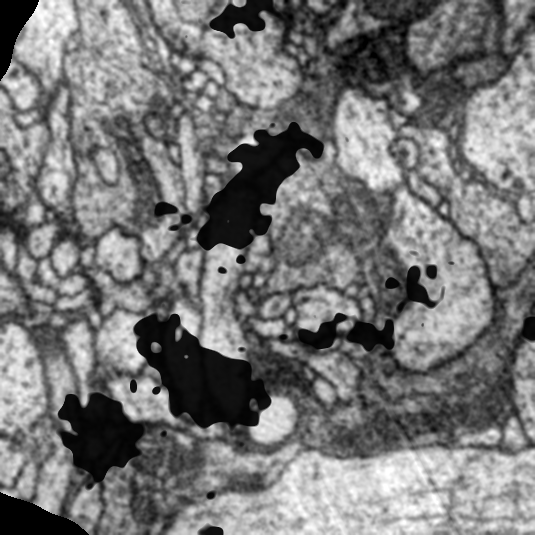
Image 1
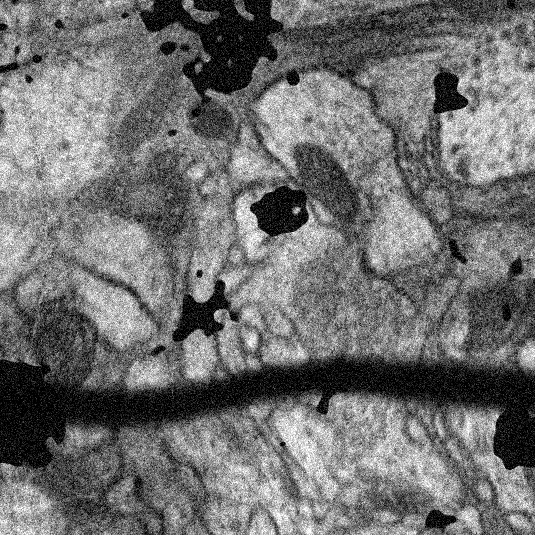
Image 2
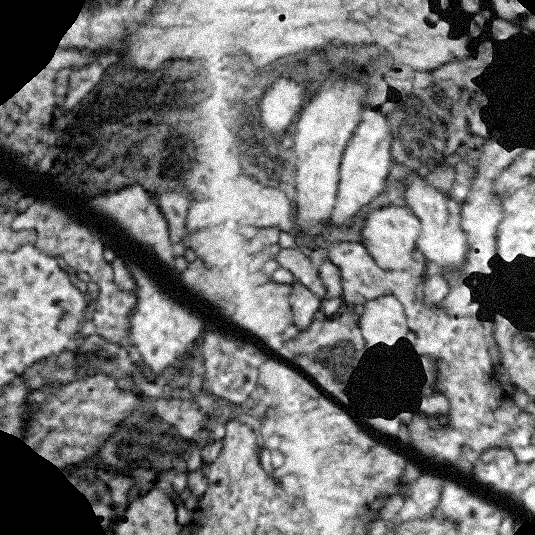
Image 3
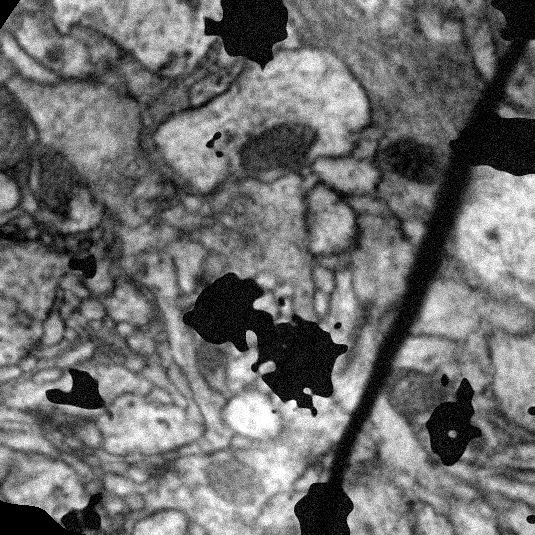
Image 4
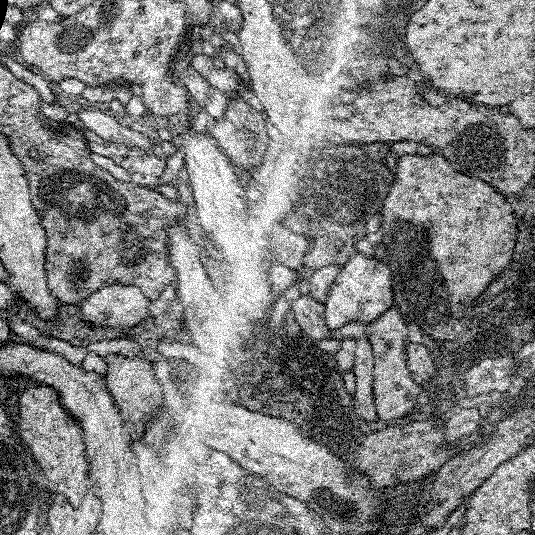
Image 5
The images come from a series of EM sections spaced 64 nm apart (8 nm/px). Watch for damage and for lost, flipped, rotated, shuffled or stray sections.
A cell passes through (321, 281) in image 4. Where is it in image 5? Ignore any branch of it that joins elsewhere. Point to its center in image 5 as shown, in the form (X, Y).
(319, 284)

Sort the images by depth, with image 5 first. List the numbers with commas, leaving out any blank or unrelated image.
5, 1, 3, 2, 4

